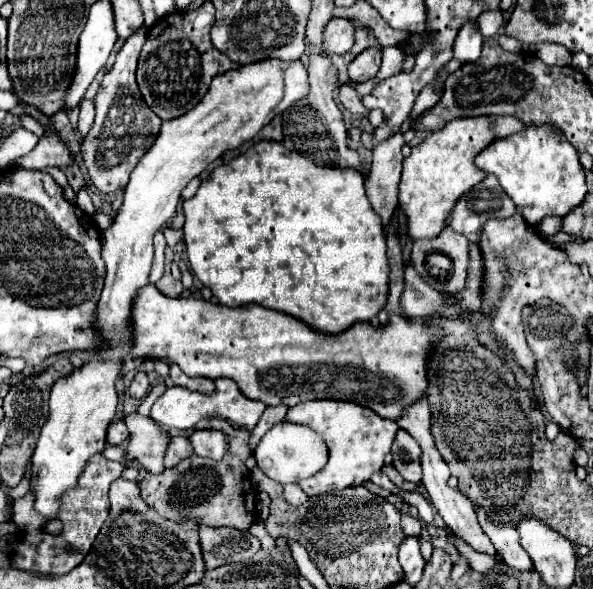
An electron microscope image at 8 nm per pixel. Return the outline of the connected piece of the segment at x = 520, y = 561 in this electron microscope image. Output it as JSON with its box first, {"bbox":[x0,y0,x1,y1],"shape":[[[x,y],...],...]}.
{"bbox":[476,506,532,572],"shape":[[[476,506],[476,514],[478,514],[478,520],[484,528],[484,532],[488,534],[488,538],[492,540],[494,548],[502,554],[502,560],[514,568],[514,570],[520,570],[520,572],[530,572],[532,570],[532,560],[530,556],[526,554],[526,550],[522,548],[520,544],[520,534],[516,532],[516,528],[508,526],[508,528],[498,528],[494,526],[488,518],[486,518],[486,512]]]}

